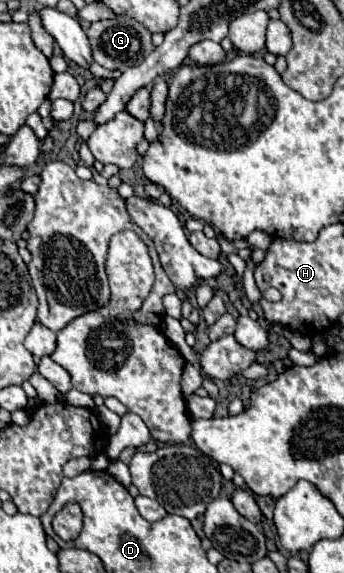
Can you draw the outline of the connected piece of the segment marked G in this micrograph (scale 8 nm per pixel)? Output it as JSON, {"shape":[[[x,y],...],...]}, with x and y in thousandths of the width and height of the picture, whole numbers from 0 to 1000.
{"shape":[[[331,28],[314,35],[291,35],[262,42],[262,49],[250,52],[267,87],[273,87],[273,108],[285,108],[302,119],[343,119],[343,122],[366,122],[378,115],[395,115],[407,108],[419,108],[442,91],[448,91],[448,77],[442,77],[442,56],[407,42],[390,31],[372,28]]]}

